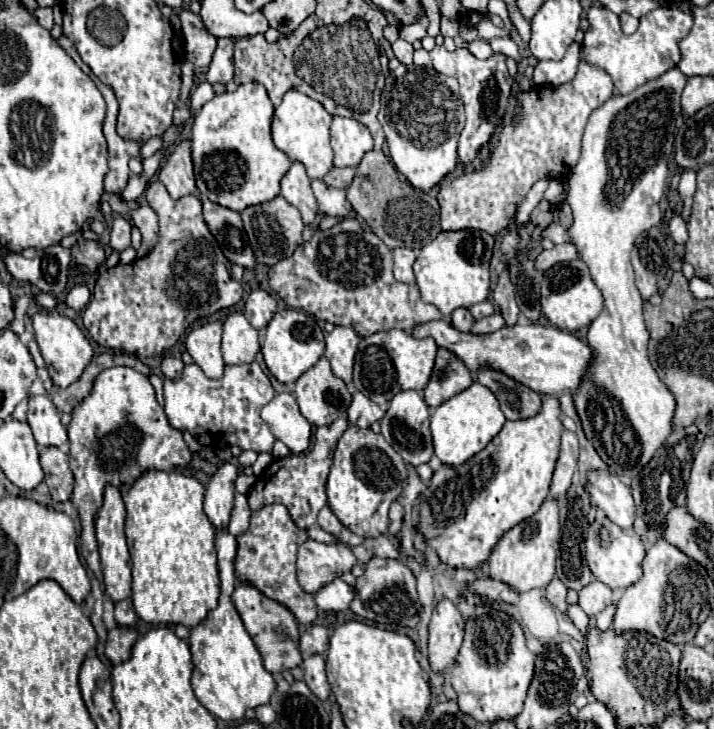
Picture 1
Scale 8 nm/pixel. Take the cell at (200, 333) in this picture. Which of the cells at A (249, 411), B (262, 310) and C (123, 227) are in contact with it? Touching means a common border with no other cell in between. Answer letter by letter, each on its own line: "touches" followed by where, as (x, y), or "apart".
A: touches (207, 375)
B: apart
C: apart

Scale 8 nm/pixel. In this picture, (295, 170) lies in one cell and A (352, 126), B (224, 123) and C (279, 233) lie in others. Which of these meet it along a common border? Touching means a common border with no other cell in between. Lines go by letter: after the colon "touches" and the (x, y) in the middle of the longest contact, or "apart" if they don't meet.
A: apart
B: touches (283, 176)
C: touches (293, 207)

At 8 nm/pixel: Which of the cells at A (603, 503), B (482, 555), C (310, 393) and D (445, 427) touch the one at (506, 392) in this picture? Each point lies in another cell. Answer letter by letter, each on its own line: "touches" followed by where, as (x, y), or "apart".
A: apart
B: touches (528, 417)
C: apart
D: touches (493, 395)

